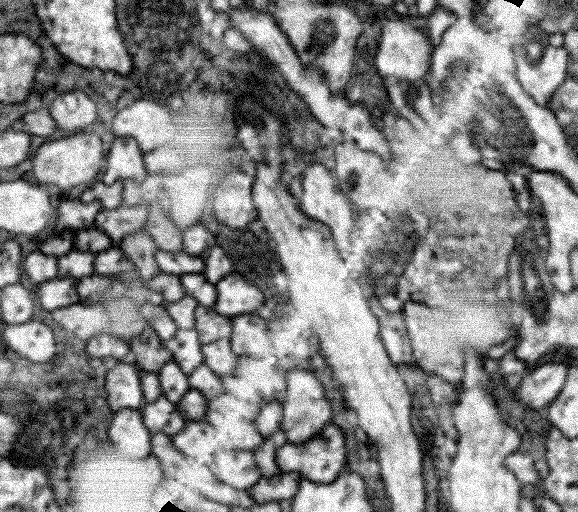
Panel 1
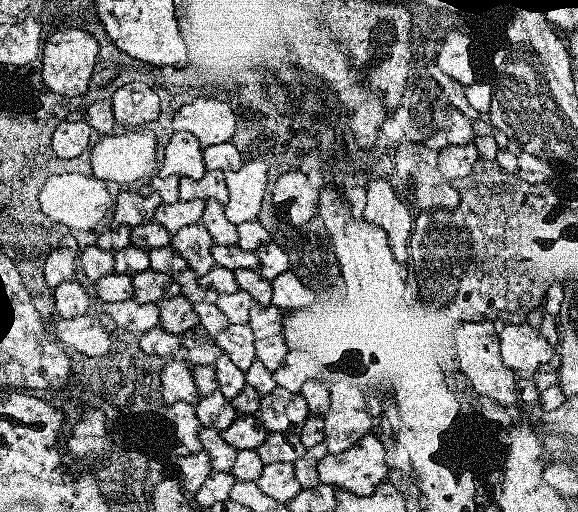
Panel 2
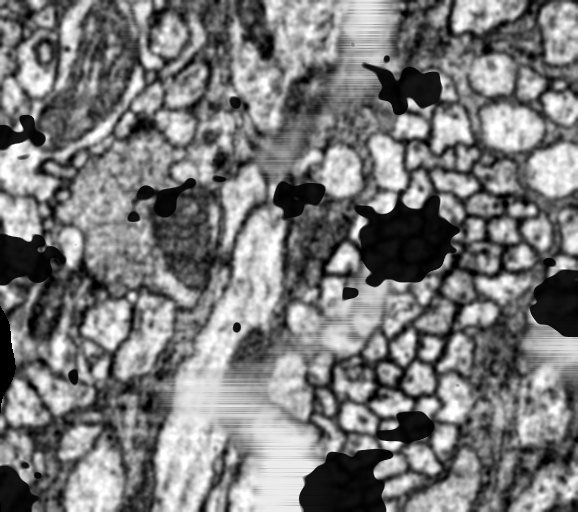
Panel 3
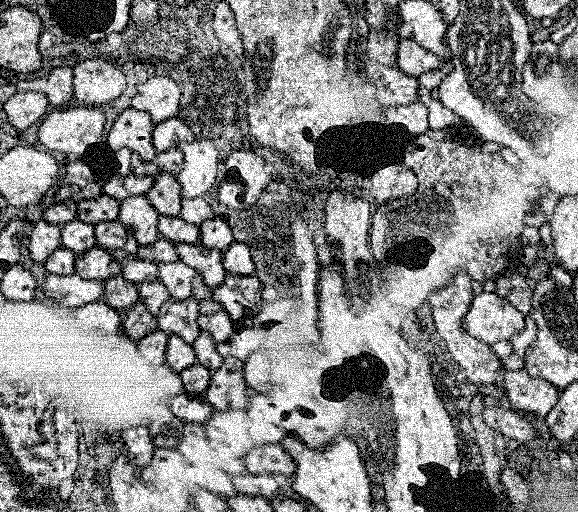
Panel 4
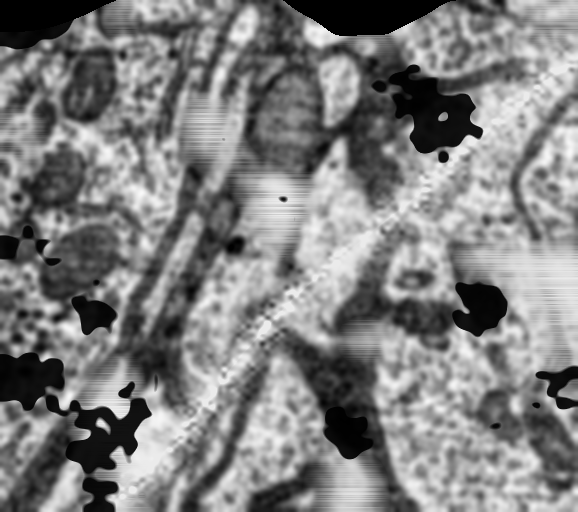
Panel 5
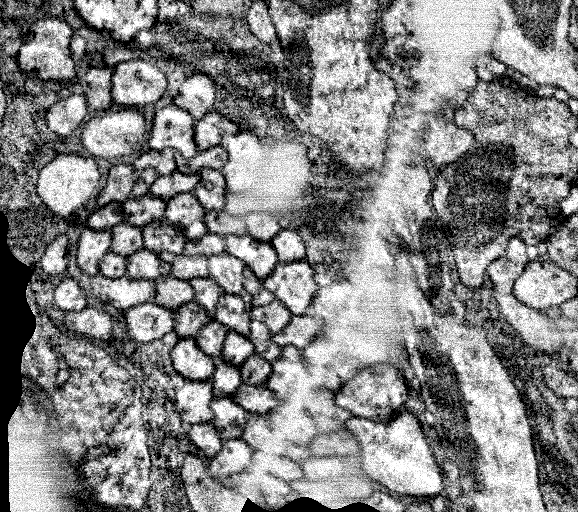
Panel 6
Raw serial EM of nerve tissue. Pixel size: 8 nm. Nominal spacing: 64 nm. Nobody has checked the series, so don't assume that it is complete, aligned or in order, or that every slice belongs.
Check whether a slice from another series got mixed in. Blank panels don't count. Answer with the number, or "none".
5

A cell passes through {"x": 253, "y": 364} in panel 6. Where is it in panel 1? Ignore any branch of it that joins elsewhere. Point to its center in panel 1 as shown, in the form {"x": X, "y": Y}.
{"x": 193, "y": 407}

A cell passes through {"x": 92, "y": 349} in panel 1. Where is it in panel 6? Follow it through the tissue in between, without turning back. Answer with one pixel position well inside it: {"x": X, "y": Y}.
{"x": 147, "y": 322}

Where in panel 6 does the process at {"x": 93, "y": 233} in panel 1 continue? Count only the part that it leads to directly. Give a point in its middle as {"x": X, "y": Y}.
{"x": 136, "y": 212}

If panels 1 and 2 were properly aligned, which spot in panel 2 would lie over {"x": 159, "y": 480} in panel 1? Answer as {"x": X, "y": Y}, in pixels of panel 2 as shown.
{"x": 212, "y": 472}

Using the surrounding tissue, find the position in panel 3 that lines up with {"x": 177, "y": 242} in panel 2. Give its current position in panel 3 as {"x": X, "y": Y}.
{"x": 453, "y": 209}

